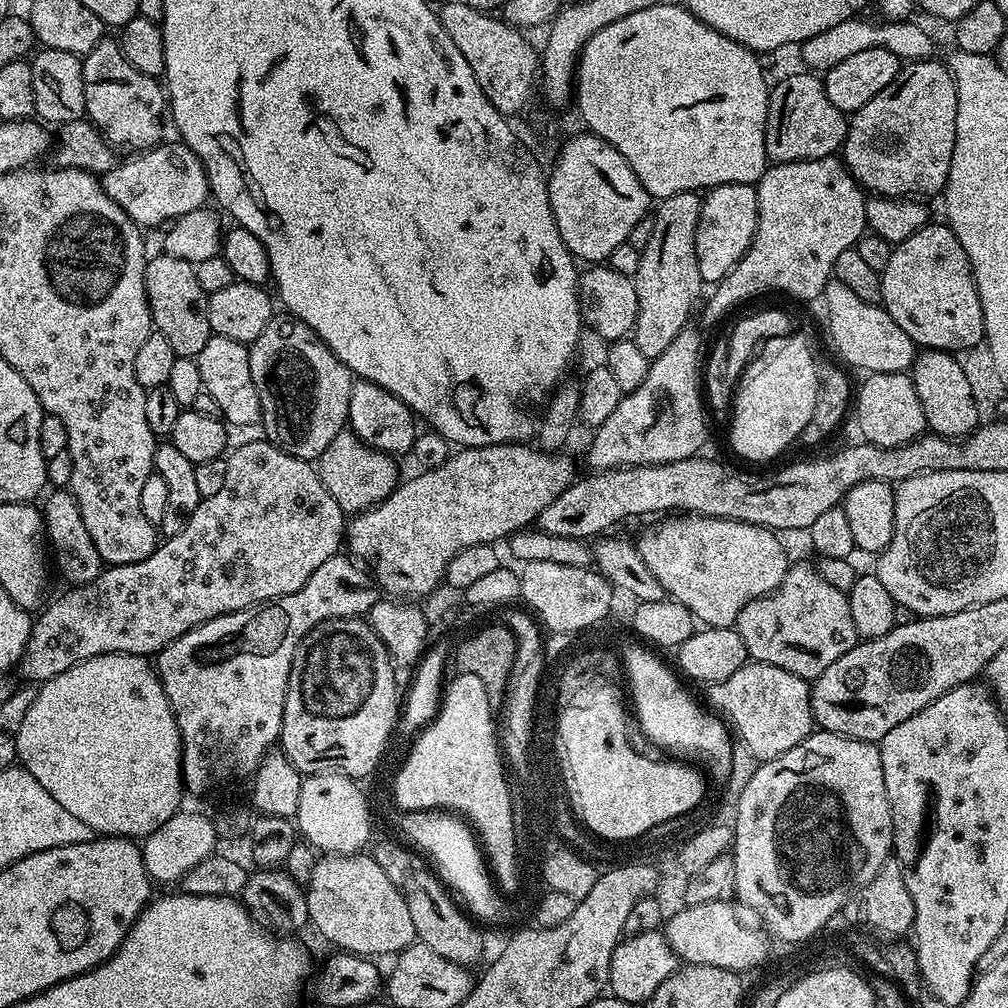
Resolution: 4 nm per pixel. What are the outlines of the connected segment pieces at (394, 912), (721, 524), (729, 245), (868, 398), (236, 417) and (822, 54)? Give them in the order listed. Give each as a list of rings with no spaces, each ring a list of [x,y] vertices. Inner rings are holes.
[[[324,854],[317,859],[314,874],[310,874],[310,882],[306,885],[308,898],[308,918],[311,927],[316,927],[337,949],[353,952],[355,956],[369,958],[391,957],[399,954],[416,940],[414,922],[410,922],[408,901],[403,891],[396,889],[397,881],[378,866],[371,854],[353,854],[338,856]]]
[[[672,514],[661,520],[664,521],[657,526],[656,532],[644,532],[638,539],[642,558],[646,566],[650,566],[650,574],[662,582],[665,593],[709,628],[733,627],[745,606],[777,588],[790,567],[790,559],[780,545],[781,537],[771,528],[695,514]]]
[[[719,184],[717,188],[707,189],[700,202],[700,217],[696,231],[698,270],[705,285],[719,284],[736,269],[738,261],[748,253],[757,226],[758,202],[753,185]]]
[[[907,371],[898,373],[871,373],[863,377],[854,396],[854,416],[860,423],[860,432],[869,444],[883,448],[897,448],[915,440],[925,431],[922,402],[914,390],[914,382]]]
[[[211,336],[194,358],[199,372],[202,373],[204,391],[210,394],[210,398],[214,398],[214,402],[218,402],[220,416],[233,429],[248,428],[251,424],[259,425],[262,420],[260,395],[250,378],[248,350],[249,345],[234,342],[234,338]]]
[[[853,18],[846,22],[838,22],[838,26],[830,26],[830,30],[822,34],[814,34],[814,38],[805,40],[798,48],[801,58],[804,59],[803,67],[813,73],[823,74],[834,66],[838,66],[838,62],[850,58],[850,54],[858,54],[858,50],[874,50],[875,48],[893,50],[912,48],[913,57],[924,58],[929,55],[927,34],[918,25],[912,24],[911,19],[889,20],[880,22],[880,25],[871,24],[870,21],[864,19]]]

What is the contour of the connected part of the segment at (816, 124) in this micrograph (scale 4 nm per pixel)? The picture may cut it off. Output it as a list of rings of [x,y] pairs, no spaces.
[[[808,70],[792,72],[771,85],[768,93],[768,113],[766,114],[766,154],[772,164],[790,164],[803,160],[821,160],[827,156],[836,156],[844,147],[848,133],[849,117],[826,98],[824,81],[819,75]]]

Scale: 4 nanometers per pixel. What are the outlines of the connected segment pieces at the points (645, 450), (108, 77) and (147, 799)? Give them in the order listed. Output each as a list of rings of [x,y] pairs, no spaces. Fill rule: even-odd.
[[[689,326],[681,330],[678,334],[678,338],[674,338],[674,342],[670,342],[670,346],[666,346],[666,350],[662,350],[662,354],[655,357],[649,363],[648,373],[646,378],[642,382],[642,386],[638,386],[638,390],[624,394],[618,406],[611,411],[610,416],[606,418],[604,422],[597,427],[591,434],[592,445],[588,448],[588,464],[589,469],[603,470],[605,468],[634,468],[638,464],[669,464],[670,462],[678,462],[679,460],[685,460],[691,456],[697,455],[701,451],[700,447],[704,444],[704,439],[708,436],[708,424],[704,421],[704,412],[706,413],[706,400],[702,395],[702,368],[700,372],[700,336],[694,330],[695,327]]]
[[[116,38],[99,40],[84,61],[84,110],[105,140],[117,150],[147,150],[161,143],[160,115],[166,112],[166,92],[154,76],[134,70]]]
[[[115,652],[105,656],[95,656],[86,662],[78,662],[78,666],[70,666],[70,670],[62,670],[54,678],[43,681],[39,685],[36,697],[28,704],[20,725],[14,728],[16,737],[16,759],[23,768],[47,790],[50,795],[59,802],[66,811],[74,814],[78,822],[86,822],[93,833],[100,836],[122,836],[125,838],[145,838],[152,830],[162,826],[169,819],[173,809],[177,807],[175,796],[182,792],[182,777],[180,775],[180,731],[174,710],[166,698],[166,690],[162,690],[160,677],[156,675],[156,669],[145,657]]]

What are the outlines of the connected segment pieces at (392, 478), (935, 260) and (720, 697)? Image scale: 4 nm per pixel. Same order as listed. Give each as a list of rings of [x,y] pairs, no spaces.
[[[345,430],[338,433],[334,441],[321,454],[318,461],[320,480],[334,495],[342,509],[352,514],[359,514],[367,508],[380,504],[400,482],[399,464],[388,453],[380,452],[364,444],[355,432]]]
[[[929,222],[922,230],[918,230],[918,234],[910,234],[906,242],[895,245],[890,262],[886,262],[886,270],[880,273],[880,281],[883,308],[921,349],[937,348],[939,352],[955,354],[983,341],[982,302],[978,298],[972,267],[966,258],[966,250],[962,250],[962,242],[958,242],[947,223]]]
[[[746,662],[734,670],[726,682],[711,685],[707,692],[708,700],[713,705],[708,704],[726,717],[739,743],[745,744],[760,762],[786,754],[786,750],[801,744],[814,731],[809,681],[798,674],[790,674],[790,670]]]

